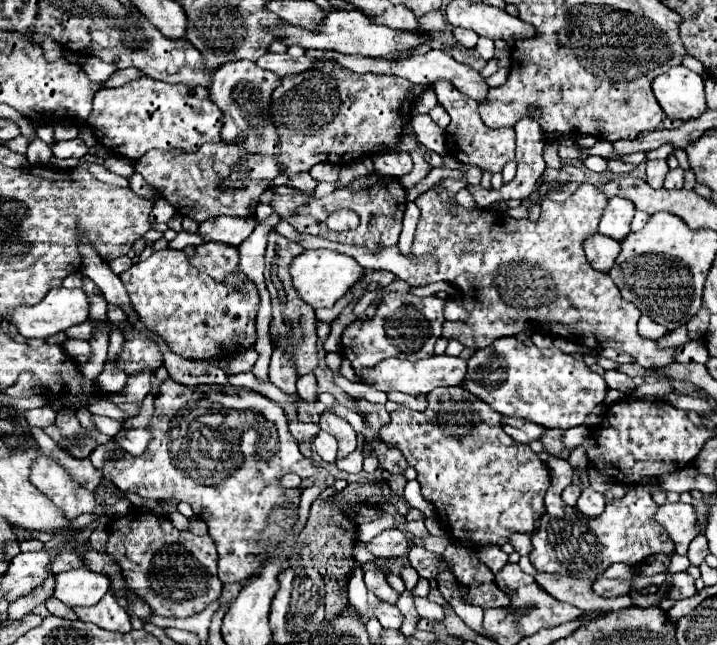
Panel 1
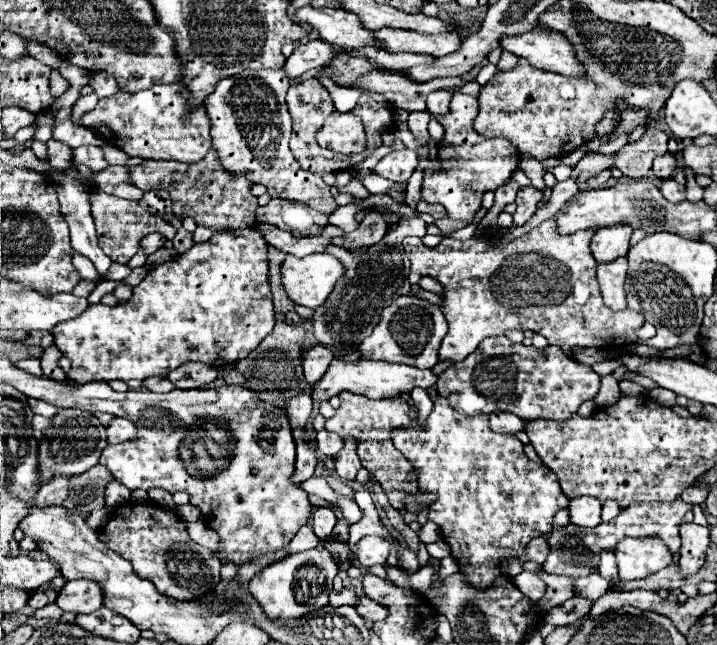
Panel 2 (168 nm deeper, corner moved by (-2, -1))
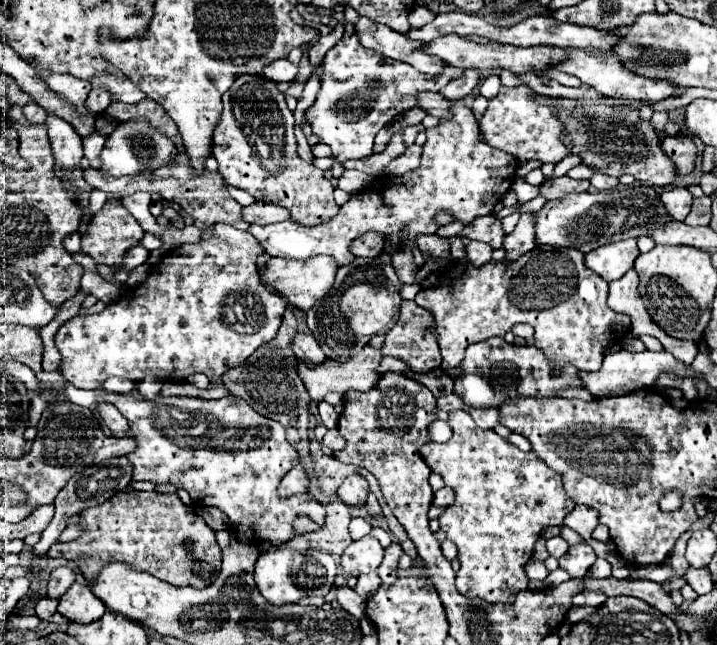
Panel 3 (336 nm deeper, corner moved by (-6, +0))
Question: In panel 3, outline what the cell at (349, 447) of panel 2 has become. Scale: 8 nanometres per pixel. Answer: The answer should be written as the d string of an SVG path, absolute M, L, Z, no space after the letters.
M358 472L350 474L338 488L338 496L348 506L364 506L366 504L366 494L368 494L368 482Z

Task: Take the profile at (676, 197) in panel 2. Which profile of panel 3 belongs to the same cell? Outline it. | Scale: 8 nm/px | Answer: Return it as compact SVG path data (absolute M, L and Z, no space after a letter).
M668 186L662 194L660 194L664 206L668 208L670 216L674 220L684 220L690 212L692 206L692 194L688 192L688 188L684 186Z

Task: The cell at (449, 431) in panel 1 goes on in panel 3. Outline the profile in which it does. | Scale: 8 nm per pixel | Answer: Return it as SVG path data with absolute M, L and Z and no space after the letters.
M454 410L448 414L448 424L452 426L452 438L444 444L428 442L420 448L420 454L428 468L444 478L444 484L456 492L456 502L444 510L438 518L440 530L458 546L460 570L456 572L456 588L468 598L484 598L488 602L508 602L512 594L528 588L528 576L524 572L526 562L532 558L534 544L544 528L560 526L568 512L576 506L566 498L562 488L562 478L540 458L530 458L530 454L518 450L506 438L498 436L494 430L482 430L474 424L466 410Z

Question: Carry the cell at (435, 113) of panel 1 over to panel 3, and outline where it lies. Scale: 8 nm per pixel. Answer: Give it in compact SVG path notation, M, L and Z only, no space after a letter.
M466 70L464 76L452 80L448 86L444 86L440 90L440 94L446 100L460 100L460 98L466 98L468 94L472 94L472 90L476 88L478 82L480 82L480 74L476 70Z

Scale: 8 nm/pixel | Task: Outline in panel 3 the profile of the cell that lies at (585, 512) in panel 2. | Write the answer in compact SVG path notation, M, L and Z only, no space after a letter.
M576 506L564 518L564 526L576 530L584 540L590 540L594 528L598 526L598 510L592 510L590 506Z

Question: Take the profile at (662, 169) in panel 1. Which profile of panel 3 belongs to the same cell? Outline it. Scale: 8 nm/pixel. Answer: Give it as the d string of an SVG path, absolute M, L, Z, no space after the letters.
M666 136L662 140L662 150L674 162L678 176L690 174L696 168L696 146L690 136Z

